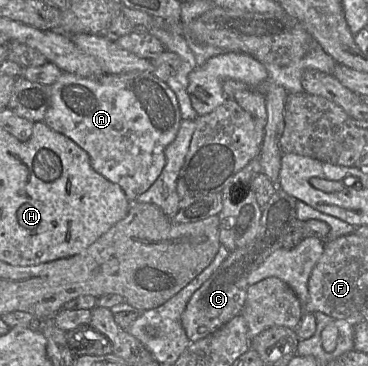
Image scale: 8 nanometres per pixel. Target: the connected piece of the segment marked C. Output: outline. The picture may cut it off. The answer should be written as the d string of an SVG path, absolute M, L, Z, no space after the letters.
M277 187L273 196L263 207L256 237L246 246L231 252L210 278L193 293L181 315L182 326L191 342L213 333L241 313L247 297L248 276L274 251L282 248L290 226L297 220L296 203L295 197Z

